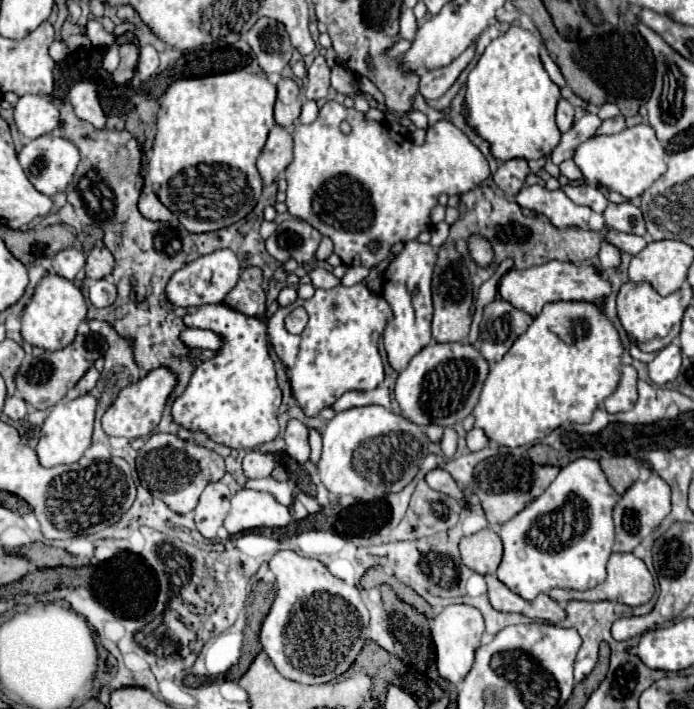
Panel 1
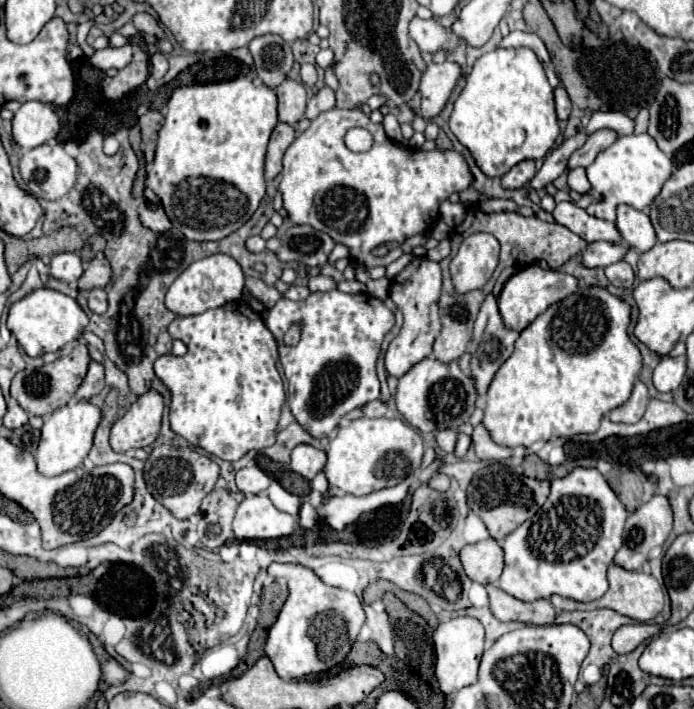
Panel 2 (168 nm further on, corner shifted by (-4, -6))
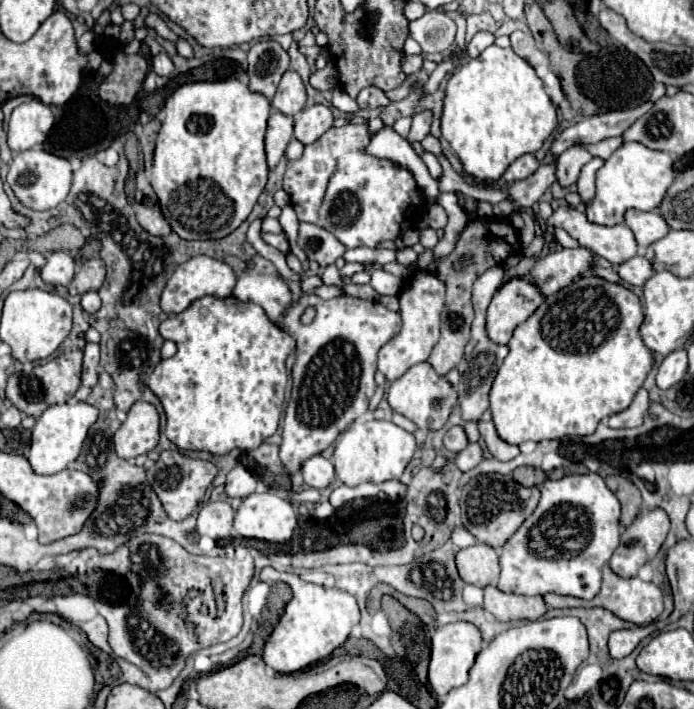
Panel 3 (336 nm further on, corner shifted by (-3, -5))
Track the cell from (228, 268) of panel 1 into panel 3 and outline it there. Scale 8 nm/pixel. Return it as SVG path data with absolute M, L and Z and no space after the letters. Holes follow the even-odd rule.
M195 256L191 260L187 260L185 264L181 264L173 276L169 278L169 282L165 284L163 296L161 296L161 310L167 314L177 314L183 312L191 306L191 302L203 298L203 296L213 296L213 298L227 298L231 296L231 290L235 288L237 276L233 272L233 268L229 264L225 264L223 260L215 260L209 256Z

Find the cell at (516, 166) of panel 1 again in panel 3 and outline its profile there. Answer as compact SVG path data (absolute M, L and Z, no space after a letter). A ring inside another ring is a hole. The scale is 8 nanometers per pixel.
M523 154L519 156L503 174L505 182L517 182L517 180L525 180L529 178L535 170L539 168L539 162L535 160L533 154Z

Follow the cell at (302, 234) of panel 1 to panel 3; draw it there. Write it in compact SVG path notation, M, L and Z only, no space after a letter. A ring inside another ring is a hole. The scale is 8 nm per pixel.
M309 222L299 224L297 246L307 254L309 260L317 262L321 268L333 264L345 252L345 246L331 232Z

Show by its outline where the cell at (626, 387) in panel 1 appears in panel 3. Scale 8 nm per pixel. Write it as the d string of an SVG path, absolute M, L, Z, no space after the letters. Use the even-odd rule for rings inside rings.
M641 388L635 394L631 406L625 408L623 412L617 412L617 414L609 416L607 424L611 428L635 428L635 426L639 426L643 422L643 416L645 416L647 408L649 408L649 394L647 394L645 388Z

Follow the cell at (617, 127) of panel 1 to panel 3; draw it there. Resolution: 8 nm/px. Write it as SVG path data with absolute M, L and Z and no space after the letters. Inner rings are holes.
M571 146L565 150L559 160L557 160L557 180L561 186L571 186L579 178L579 170L591 160L593 156L581 148L581 146Z

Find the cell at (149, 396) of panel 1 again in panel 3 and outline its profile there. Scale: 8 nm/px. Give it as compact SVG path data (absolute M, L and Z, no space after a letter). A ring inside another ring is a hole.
M135 402L127 414L127 420L113 436L115 452L119 458L135 458L147 454L159 442L159 414L149 402Z

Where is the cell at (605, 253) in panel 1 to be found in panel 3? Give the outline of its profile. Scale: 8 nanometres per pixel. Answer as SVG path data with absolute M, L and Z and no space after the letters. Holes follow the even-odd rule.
M635 256L635 258L629 258L627 262L623 262L617 268L617 274L621 276L621 280L625 280L633 286L643 286L651 278L653 268L643 256Z

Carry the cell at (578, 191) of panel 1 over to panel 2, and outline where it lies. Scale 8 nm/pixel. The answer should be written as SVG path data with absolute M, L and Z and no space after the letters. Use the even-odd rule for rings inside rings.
M648 133L618 137L586 169L588 181L592 183L589 194L598 200L598 203L592 203L586 211L606 221L616 221L616 208L620 203L632 205L634 209L642 211L650 207L650 203L658 197L662 185L670 177L670 171L672 171L672 159L658 149L656 141Z

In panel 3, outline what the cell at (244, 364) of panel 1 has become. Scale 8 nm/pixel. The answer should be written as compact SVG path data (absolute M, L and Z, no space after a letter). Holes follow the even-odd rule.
M203 296L195 300L185 312L163 320L159 332L163 338L177 344L177 354L169 360L161 360L159 366L155 366L155 370L147 376L145 384L157 394L165 408L165 434L171 442L175 442L181 450L229 454L231 450L241 448L249 455L277 430L285 402L285 360L295 350L295 338L277 328L261 306L253 302L241 302L235 296L223 300Z

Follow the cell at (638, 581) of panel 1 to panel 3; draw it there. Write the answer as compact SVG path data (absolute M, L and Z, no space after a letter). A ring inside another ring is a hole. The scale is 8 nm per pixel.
M605 566L605 574L603 574L603 586L601 592L593 598L593 600L577 600L577 598L569 598L569 596L559 596L559 594L547 594L545 596L545 604L549 608L607 608L611 610L615 616L645 626L657 620L657 616L663 612L663 594L659 590L659 586L655 586L653 582L643 582L641 578L621 578L617 576L609 566Z

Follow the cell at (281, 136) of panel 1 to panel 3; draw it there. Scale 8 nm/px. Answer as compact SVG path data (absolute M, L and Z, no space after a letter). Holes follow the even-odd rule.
M271 112L267 136L265 136L265 152L267 152L269 168L275 168L277 162L283 158L291 138L293 138L293 118L281 112Z

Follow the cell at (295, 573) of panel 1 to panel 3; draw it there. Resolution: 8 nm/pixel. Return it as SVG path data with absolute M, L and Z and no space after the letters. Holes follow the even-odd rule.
M263 568L259 578L263 582L285 582L293 590L293 600L285 606L285 614L279 618L279 624L265 642L263 660L279 674L299 672L319 660L331 656L351 634L353 626L359 622L357 600L339 588L323 588L311 582L301 580L297 574L279 572L275 568Z

